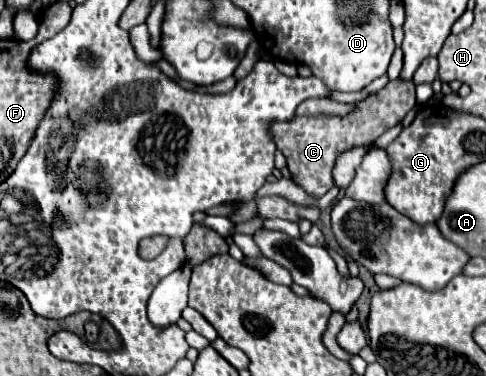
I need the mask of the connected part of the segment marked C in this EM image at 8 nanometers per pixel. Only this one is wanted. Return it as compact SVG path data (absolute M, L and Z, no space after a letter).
M392 80L376 96L360 100L348 116L294 116L288 122L272 124L272 136L276 148L286 156L290 178L312 198L322 198L332 188L332 166L340 152L374 142L384 130L400 124L402 118L416 106L414 82L412 80Z

